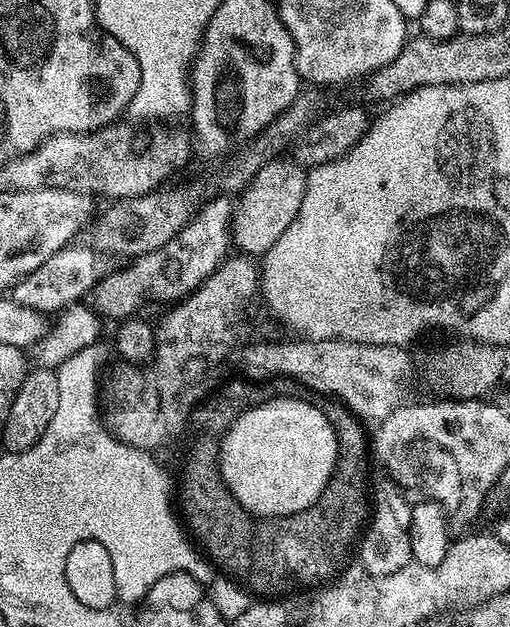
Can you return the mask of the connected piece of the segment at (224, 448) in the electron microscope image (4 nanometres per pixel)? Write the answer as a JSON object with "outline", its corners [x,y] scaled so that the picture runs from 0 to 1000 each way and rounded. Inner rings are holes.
{"outline":[[[539,636],[527,643],[506,646],[482,659],[475,659],[451,678],[451,684],[431,702],[431,758],[439,762],[439,772],[447,777],[447,785],[475,804],[492,821],[524,821],[539,825],[545,821],[575,821],[608,805],[622,802],[631,793],[631,786],[643,777],[643,769],[651,766],[651,758],[659,753],[659,730],[663,729],[663,703],[655,697],[655,684],[647,671],[639,671],[639,659],[624,652],[614,643],[604,643],[596,636]]]}

